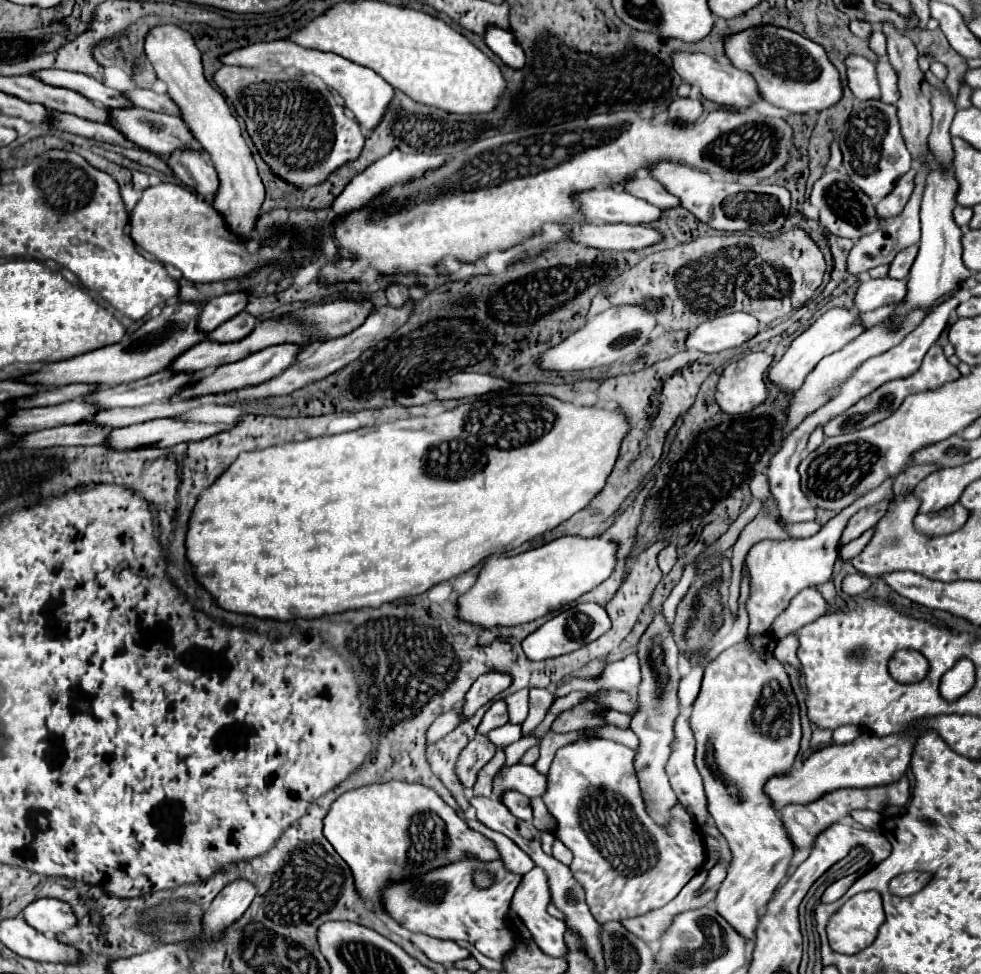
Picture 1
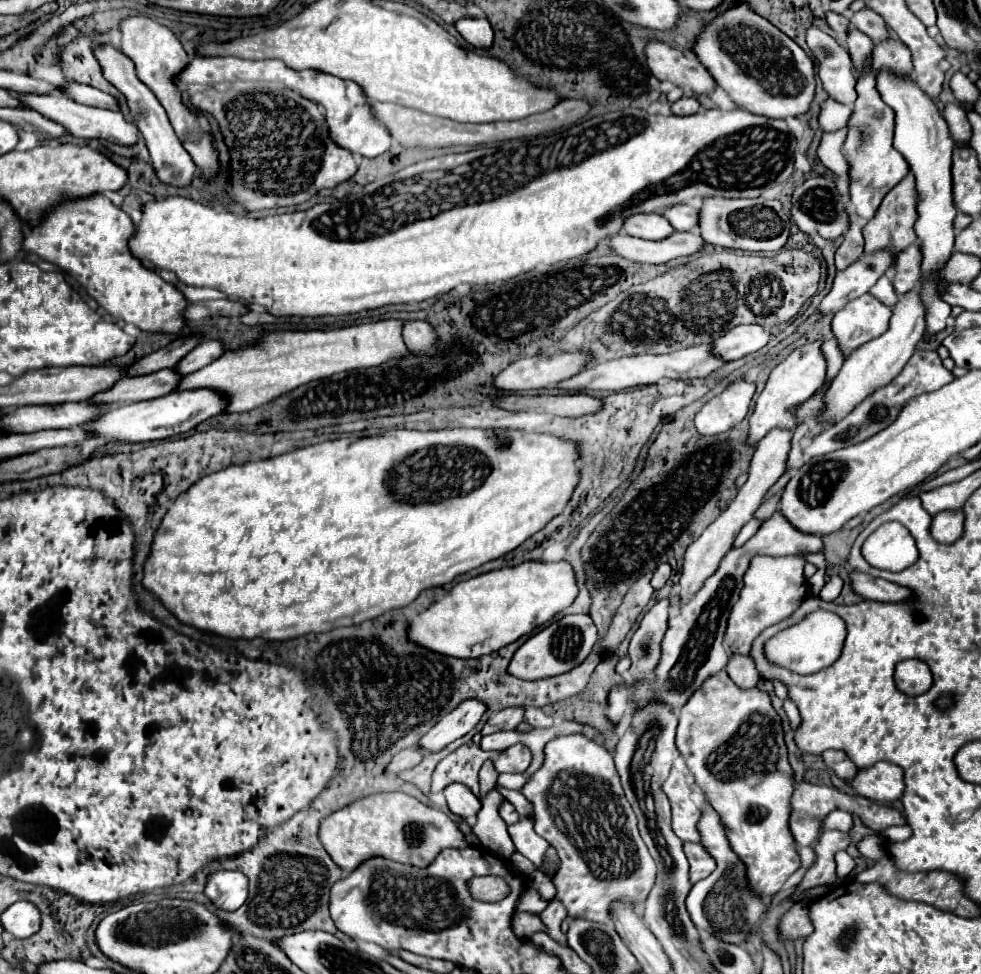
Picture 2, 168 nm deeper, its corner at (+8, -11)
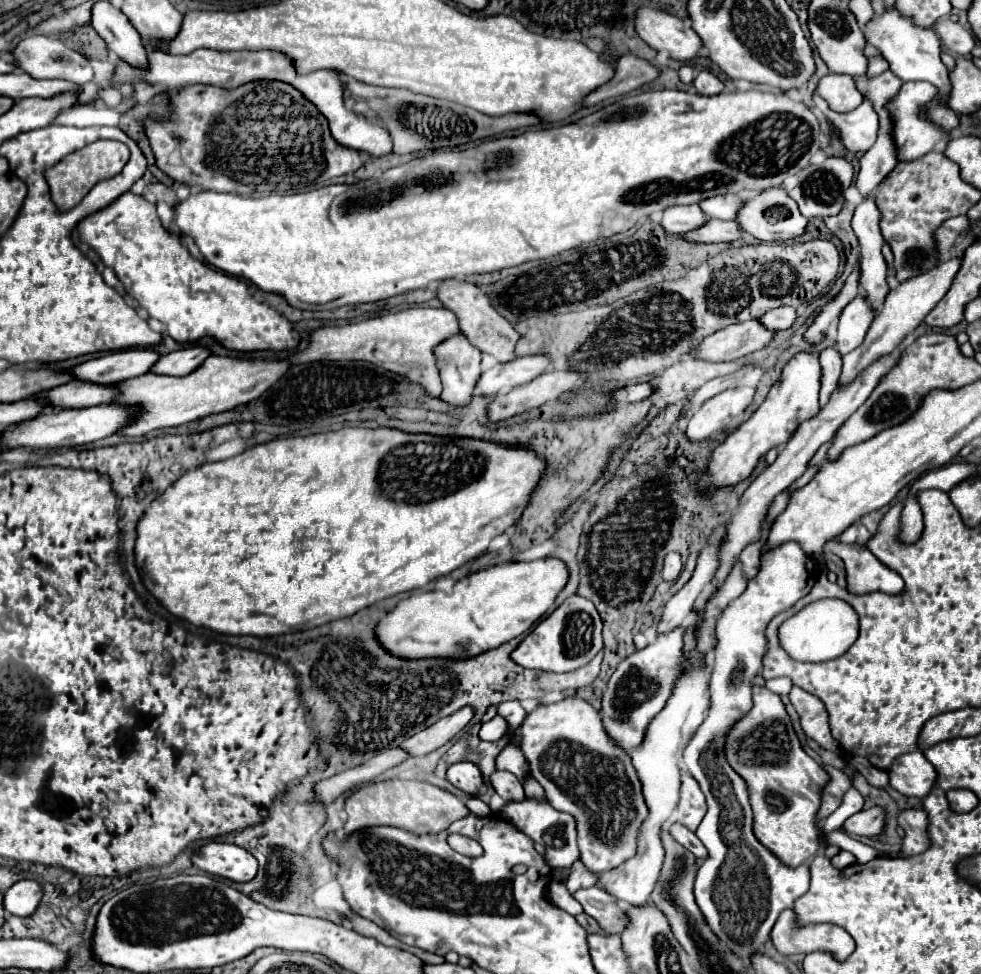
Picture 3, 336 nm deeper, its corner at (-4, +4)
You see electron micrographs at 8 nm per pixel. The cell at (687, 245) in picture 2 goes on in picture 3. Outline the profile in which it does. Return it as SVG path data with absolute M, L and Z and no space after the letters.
M706 220L708 224L684 232L680 234L682 240L692 240L692 242L704 242L704 244L712 244L712 242L734 242L738 238L742 238L742 232L738 228L738 224L734 220Z

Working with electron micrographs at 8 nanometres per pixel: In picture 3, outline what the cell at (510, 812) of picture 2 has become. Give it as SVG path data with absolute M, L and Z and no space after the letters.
M496 770L492 776L490 776L490 782L494 786L494 790L506 800L506 802L522 802L526 796L524 796L524 788L522 788L522 782L510 774L510 772L502 772L502 770Z

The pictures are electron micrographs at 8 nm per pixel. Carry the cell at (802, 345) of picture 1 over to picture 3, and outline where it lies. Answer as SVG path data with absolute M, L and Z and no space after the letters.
M798 352L792 356L786 366L782 368L780 378L770 388L766 400L760 404L760 408L744 422L740 424L726 440L712 452L712 460L708 462L708 476L700 480L700 486L734 486L740 480L748 478L758 464L758 458L762 458L770 448L776 448L778 444L784 444L790 440L792 432L798 428L800 422L816 416L820 410L818 404L818 392L820 392L820 378L822 378L822 366L820 366L820 352Z

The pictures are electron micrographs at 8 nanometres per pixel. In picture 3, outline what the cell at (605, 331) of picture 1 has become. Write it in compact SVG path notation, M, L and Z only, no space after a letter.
M532 354L524 358L514 358L504 364L496 364L490 370L482 372L474 394L496 396L506 394L516 386L528 384L536 376L548 372L552 368L552 360L548 354Z

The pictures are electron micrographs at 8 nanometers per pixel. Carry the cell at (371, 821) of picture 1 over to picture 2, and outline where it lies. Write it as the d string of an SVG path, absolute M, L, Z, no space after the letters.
M376 793L338 809L322 821L320 841L332 861L348 873L370 857L386 857L398 863L426 867L442 849L468 847L464 833L446 813L406 793Z

